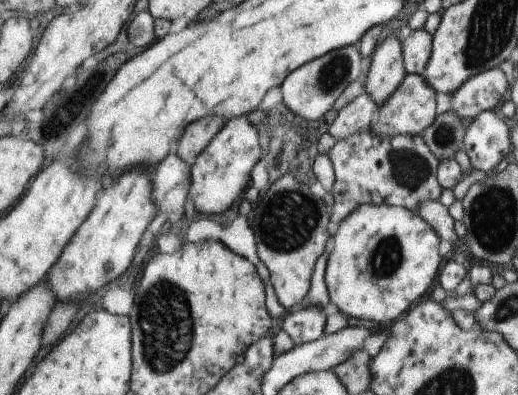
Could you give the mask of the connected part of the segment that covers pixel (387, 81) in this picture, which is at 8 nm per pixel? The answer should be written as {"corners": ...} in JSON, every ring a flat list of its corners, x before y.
{"corners":[[395,32,376,48,371,57,364,93,367,93,382,109,397,92,407,74,403,42]]}

